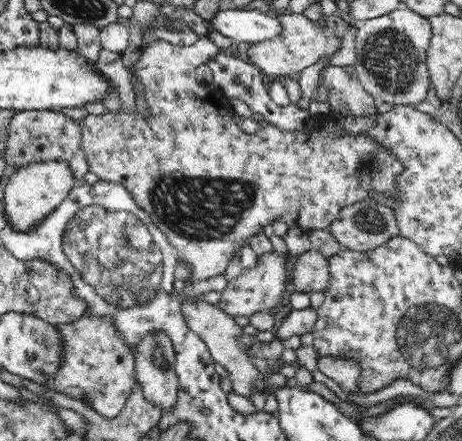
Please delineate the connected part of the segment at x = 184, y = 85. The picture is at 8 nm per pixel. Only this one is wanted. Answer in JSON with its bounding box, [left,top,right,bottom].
[79,35,405,281]

